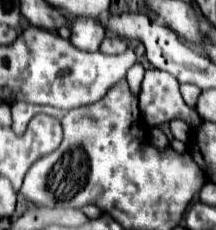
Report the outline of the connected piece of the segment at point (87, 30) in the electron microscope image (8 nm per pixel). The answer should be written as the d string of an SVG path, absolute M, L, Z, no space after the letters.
M81 17L71 27L71 43L81 51L97 51L105 39L103 27L93 17Z

